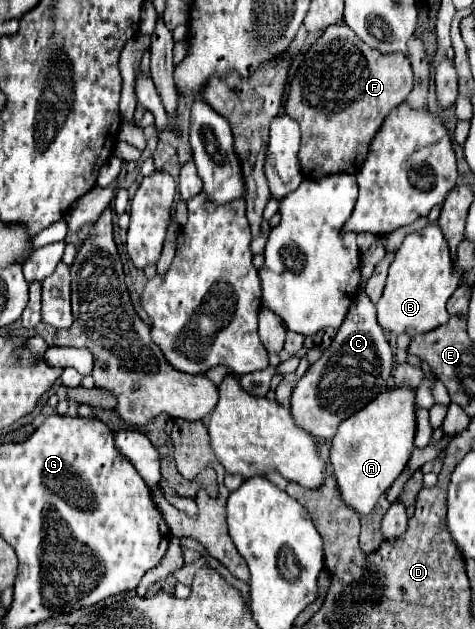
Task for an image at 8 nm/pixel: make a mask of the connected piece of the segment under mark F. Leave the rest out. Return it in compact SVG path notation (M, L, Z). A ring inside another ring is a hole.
M331 25L305 53L291 79L285 111L301 127L299 163L309 179L331 173L357 173L381 123L413 89L407 55L377 53L347 25Z

